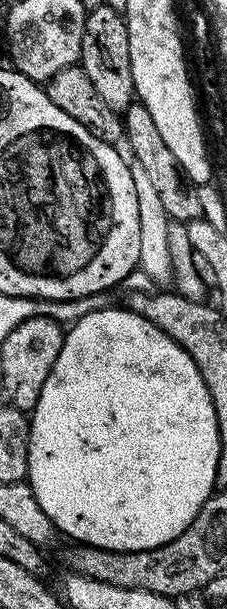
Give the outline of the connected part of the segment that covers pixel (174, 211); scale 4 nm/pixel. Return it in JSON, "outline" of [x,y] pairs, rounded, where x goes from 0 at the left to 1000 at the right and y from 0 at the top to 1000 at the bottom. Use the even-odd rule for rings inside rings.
{"outline":[[[621,167],[568,171],[546,186],[546,223],[573,232],[581,253],[670,299],[678,310],[705,317],[705,332],[722,332],[722,345],[753,363],[833,365],[890,355],[881,328],[841,297],[824,296],[775,266],[775,253],[722,240],[722,227],[705,227],[705,213],[687,213],[687,200],[670,200],[670,187]]]}

